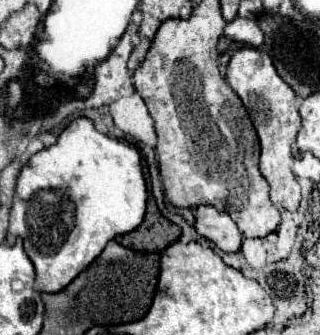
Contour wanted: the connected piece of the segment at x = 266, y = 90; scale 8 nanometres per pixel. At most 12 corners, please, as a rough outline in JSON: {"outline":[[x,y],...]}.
{"outline":[[239,48],[227,82],[261,142],[271,202],[299,208],[297,96],[265,50]]}

